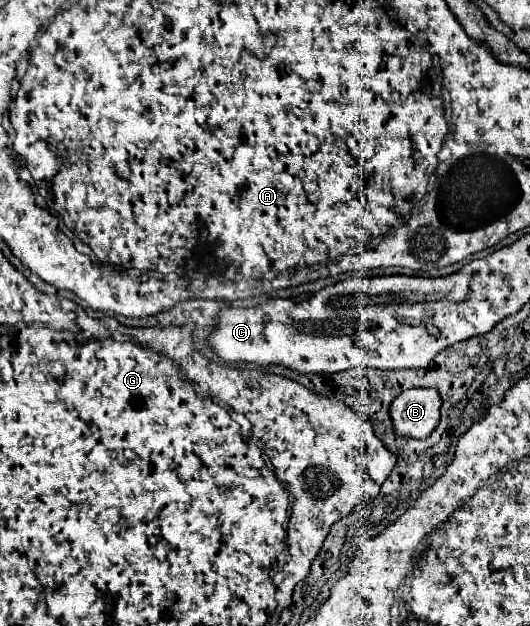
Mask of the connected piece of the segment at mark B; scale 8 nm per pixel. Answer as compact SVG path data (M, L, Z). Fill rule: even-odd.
M415 388L399 394L389 416L395 434L401 438L427 438L439 424L441 398L431 388Z

